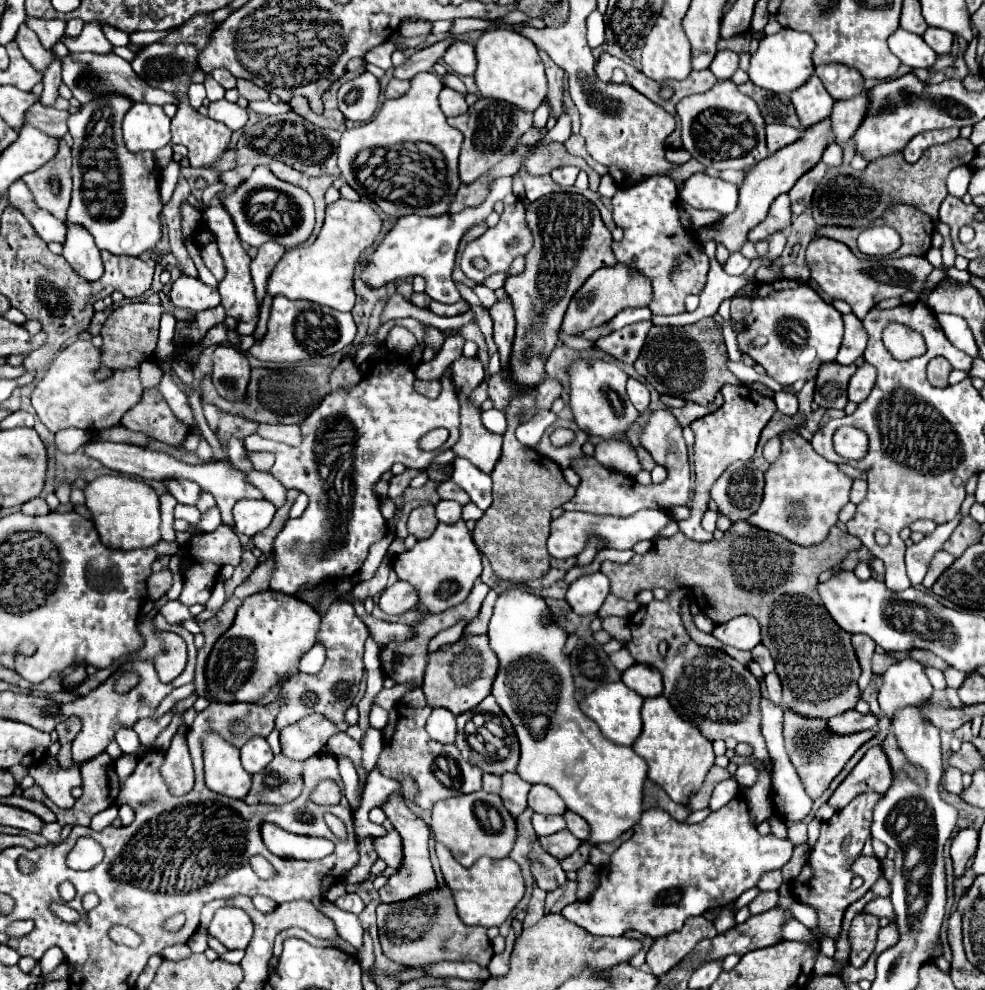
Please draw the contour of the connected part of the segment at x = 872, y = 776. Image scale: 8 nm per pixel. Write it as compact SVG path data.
M874 746L864 754L856 768L836 788L828 804L832 808L844 808L850 800L854 800L862 792L884 794L888 790L888 784L892 784L892 768L888 756L880 746Z

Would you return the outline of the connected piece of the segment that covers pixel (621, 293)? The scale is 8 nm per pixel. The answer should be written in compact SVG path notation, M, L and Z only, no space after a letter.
M616 264L614 268L600 268L600 272L594 272L580 292L572 298L572 304L566 310L562 332L570 336L578 336L584 330L592 326L602 326L610 322L618 312L626 308L640 308L646 306L652 300L652 284L648 278L640 276L638 272L632 272L630 268L624 268L624 264Z

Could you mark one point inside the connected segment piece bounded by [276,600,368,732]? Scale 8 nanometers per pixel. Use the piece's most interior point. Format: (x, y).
(330, 692)

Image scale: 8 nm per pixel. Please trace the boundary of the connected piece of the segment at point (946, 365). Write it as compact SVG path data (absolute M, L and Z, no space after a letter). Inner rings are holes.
M934 358L928 364L928 380L932 380L932 384L938 386L938 388L946 388L950 370L952 370L952 366L946 358Z

